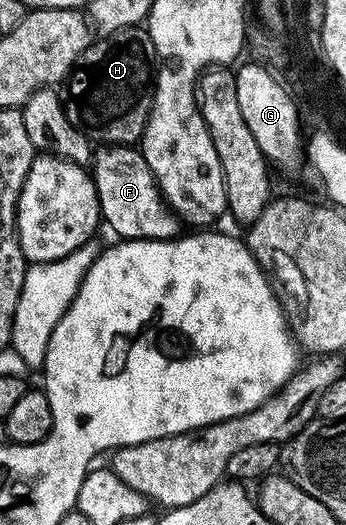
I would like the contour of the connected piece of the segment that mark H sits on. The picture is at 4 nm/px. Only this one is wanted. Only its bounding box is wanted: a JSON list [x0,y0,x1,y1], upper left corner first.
[63,27,156,145]

